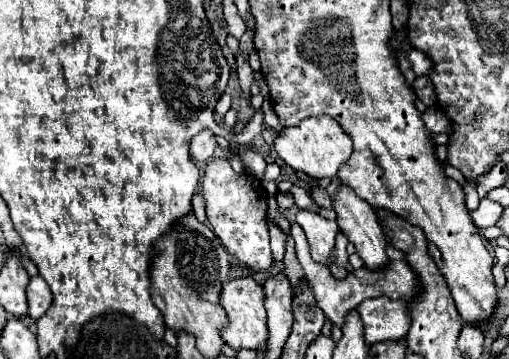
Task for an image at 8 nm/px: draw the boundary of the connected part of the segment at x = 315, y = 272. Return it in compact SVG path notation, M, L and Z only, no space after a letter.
M292 224L292 236L296 240L296 254L298 254L298 260L304 268L304 274L306 274L306 280L312 284L314 288L314 298L318 302L318 306L324 310L326 318L336 324L336 326L342 326L344 324L344 316L356 308L360 302L368 300L368 298L378 298L378 296L386 296L390 300L396 300L396 298L406 298L410 300L412 296L416 296L418 292L418 280L414 278L414 272L410 272L410 266L404 262L404 260L390 260L384 268L380 270L370 270L366 266L350 272L344 280L338 280L330 274L328 266L326 264L316 264L310 256L310 246L308 242L304 240L304 230L298 226L298 224Z

